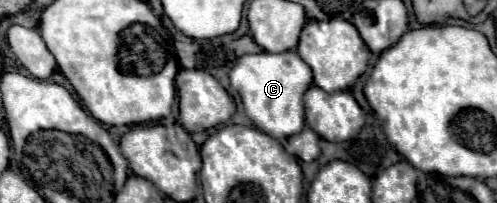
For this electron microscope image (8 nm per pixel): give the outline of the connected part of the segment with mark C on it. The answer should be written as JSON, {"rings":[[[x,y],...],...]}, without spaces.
{"rings":[[[288,50],[282,54],[244,54],[230,70],[230,86],[238,90],[252,124],[268,136],[288,138],[304,128],[302,96],[312,86],[312,70],[310,66],[306,66],[306,62],[302,62],[296,50]]]}

